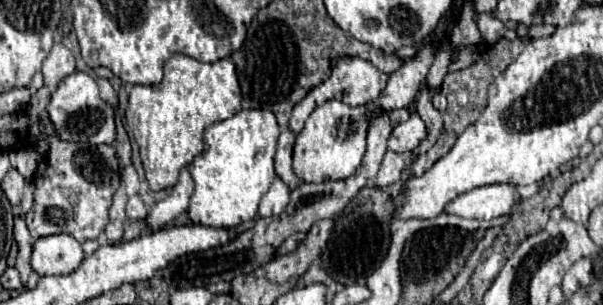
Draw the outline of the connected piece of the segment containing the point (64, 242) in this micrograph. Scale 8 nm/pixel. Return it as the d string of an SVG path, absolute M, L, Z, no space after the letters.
M70 235L40 237L32 247L32 269L38 275L70 275L84 261L84 251Z

